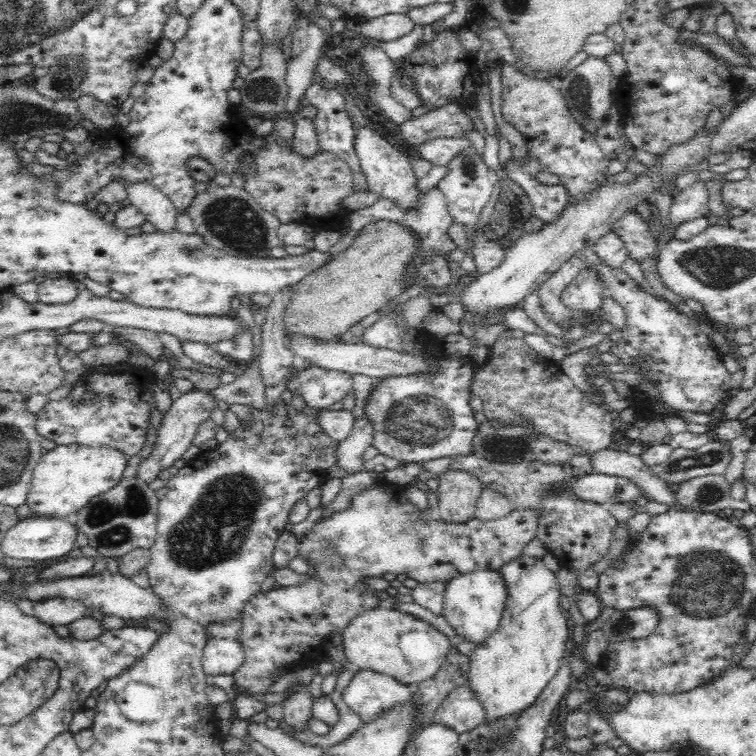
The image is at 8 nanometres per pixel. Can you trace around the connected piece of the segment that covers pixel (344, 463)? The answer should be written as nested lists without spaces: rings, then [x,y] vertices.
[[[356,419],[350,436],[338,442],[336,448],[336,466],[344,470],[346,474],[356,473],[364,470],[364,454],[368,446],[373,445],[374,427],[366,419]]]

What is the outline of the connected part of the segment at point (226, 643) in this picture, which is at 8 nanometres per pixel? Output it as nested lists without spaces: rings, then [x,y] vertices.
[[[230,638],[209,639],[202,656],[206,674],[233,674],[245,661],[244,649],[239,641]]]

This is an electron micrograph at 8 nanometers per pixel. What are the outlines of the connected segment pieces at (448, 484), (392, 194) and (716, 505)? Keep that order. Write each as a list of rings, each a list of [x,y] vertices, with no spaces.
[[[446,470],[437,475],[439,507],[436,515],[448,523],[464,523],[475,516],[483,484],[467,470]]]
[[[370,127],[356,128],[354,133],[354,149],[358,156],[362,173],[366,177],[366,185],[372,192],[378,192],[381,197],[394,200],[402,210],[416,206],[420,190],[416,188],[416,176],[412,172],[409,158],[393,148],[386,138],[376,133]]]
[[[708,474],[696,476],[690,480],[680,482],[676,487],[676,501],[684,510],[693,512],[722,513],[724,509],[740,510],[741,512],[751,511],[750,504],[746,500],[735,500],[731,496],[731,484],[724,475]]]

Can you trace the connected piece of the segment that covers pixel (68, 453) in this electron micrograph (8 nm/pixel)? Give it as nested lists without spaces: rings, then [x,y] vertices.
[[[58,445],[43,454],[33,470],[26,505],[35,517],[66,517],[83,508],[94,496],[112,488],[126,468],[128,457],[112,447]]]

